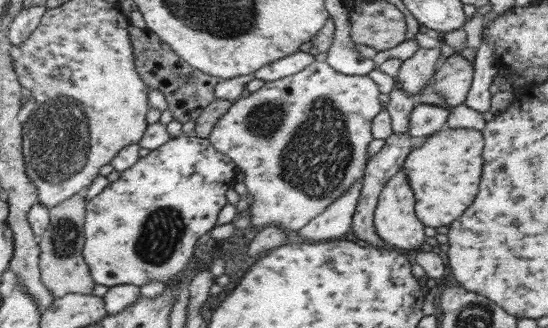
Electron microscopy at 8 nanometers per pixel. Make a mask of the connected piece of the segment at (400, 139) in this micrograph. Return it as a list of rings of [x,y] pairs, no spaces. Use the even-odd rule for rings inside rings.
[[[393,133],[385,139],[385,147],[376,155],[371,158],[367,164],[364,175],[364,186],[362,189],[362,196],[360,197],[357,213],[354,215],[352,231],[361,240],[368,242],[371,246],[376,248],[384,248],[385,241],[376,231],[374,224],[374,215],[378,206],[379,198],[381,197],[384,187],[387,182],[399,171],[404,165],[406,159],[410,156],[417,139],[410,133]]]

